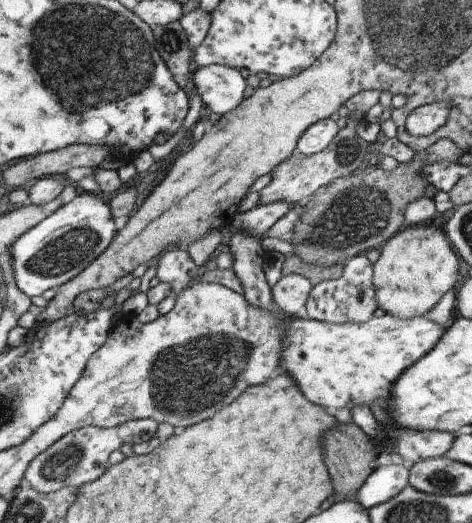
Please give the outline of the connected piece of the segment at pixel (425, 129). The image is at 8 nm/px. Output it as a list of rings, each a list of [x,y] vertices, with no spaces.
[[[446,99],[435,104],[416,108],[407,119],[406,127],[414,137],[429,136],[438,131],[450,115],[451,102]]]

